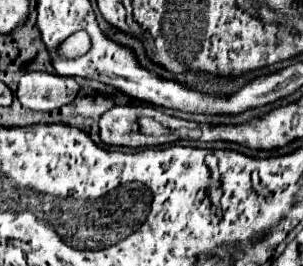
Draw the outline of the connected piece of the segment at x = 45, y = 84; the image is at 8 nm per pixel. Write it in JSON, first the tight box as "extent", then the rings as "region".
{"extent":[16,71,80,111],"region":[[[34,71],[22,77],[16,97],[28,109],[50,111],[74,101],[76,89],[80,89],[80,85],[74,79]]]}

